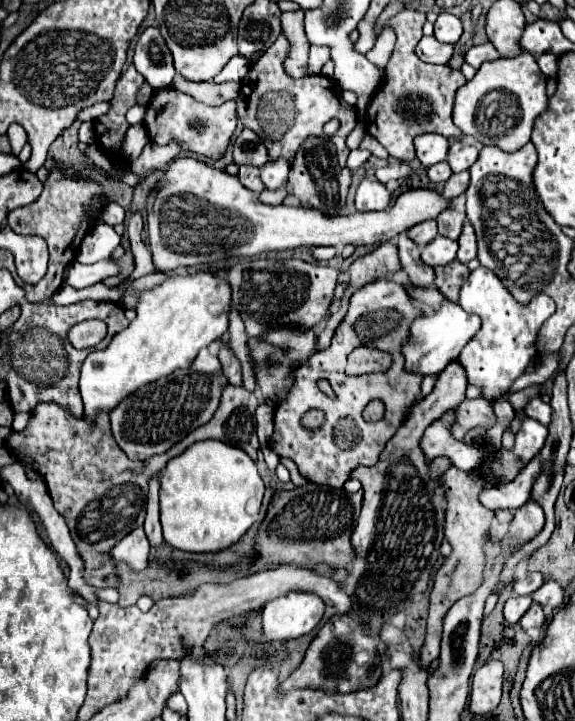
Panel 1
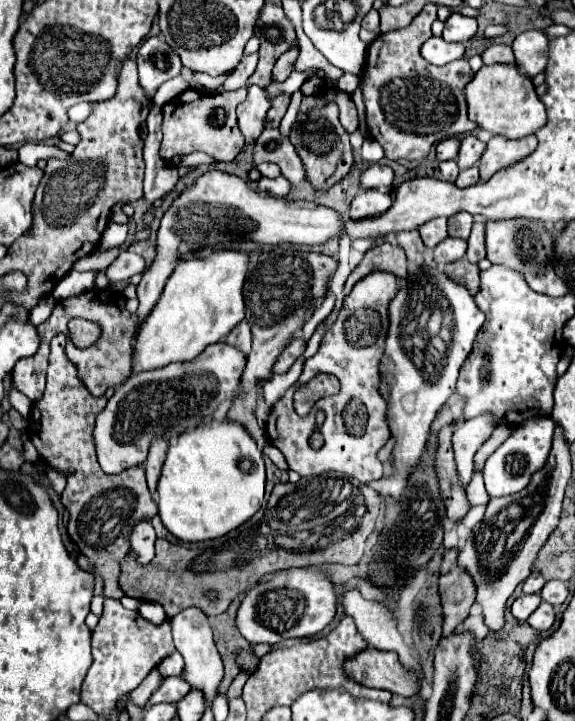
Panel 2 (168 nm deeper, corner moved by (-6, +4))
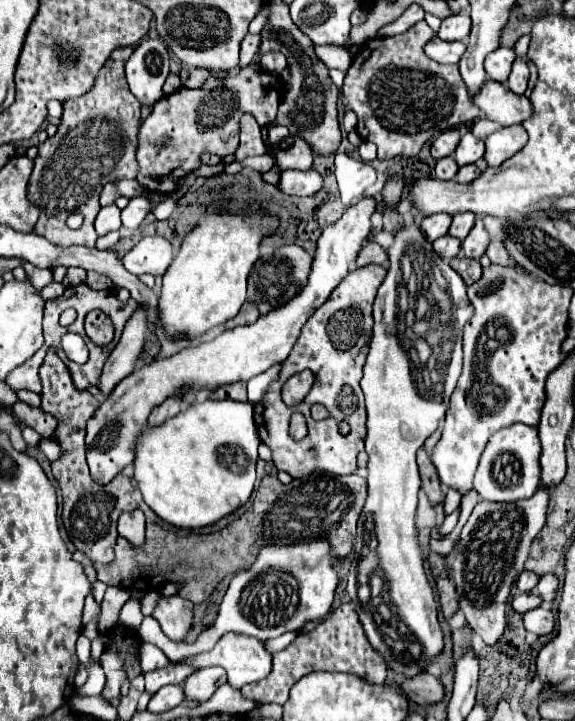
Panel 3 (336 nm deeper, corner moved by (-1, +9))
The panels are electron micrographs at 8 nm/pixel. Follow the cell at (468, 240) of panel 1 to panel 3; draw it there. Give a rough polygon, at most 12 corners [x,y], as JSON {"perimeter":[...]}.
{"perimeter":[[477,218],[461,242],[467,258],[479,260],[489,244],[483,220]]}

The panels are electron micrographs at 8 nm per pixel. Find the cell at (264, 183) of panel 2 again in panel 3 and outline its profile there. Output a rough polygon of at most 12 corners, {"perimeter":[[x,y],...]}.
{"perimeter":[[315,170],[281,172],[277,188],[313,196],[323,186]]}

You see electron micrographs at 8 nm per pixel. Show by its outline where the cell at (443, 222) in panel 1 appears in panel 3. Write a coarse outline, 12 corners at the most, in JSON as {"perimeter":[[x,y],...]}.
{"perimeter":[[475,214],[453,216],[449,234],[463,240],[475,224]]}

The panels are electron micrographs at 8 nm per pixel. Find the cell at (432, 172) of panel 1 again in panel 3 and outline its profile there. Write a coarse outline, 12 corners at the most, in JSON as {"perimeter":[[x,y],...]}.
{"perimeter":[[453,156],[437,160],[437,178],[451,180],[459,166]]}

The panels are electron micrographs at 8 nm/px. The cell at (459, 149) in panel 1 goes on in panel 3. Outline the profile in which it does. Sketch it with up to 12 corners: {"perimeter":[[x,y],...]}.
{"perimeter":[[465,132],[453,158],[459,166],[485,154],[483,140]]}

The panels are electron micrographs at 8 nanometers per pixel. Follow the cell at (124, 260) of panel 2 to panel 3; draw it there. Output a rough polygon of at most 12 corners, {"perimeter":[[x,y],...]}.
{"perimeter":[[145,236],[123,256],[135,274],[163,274],[173,260],[171,244]]}

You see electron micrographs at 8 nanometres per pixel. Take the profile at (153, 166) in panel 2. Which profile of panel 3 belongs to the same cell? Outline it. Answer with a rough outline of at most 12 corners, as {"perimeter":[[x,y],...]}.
{"perimeter":[[141,40],[125,64],[143,106],[163,98],[169,52],[161,40]]}

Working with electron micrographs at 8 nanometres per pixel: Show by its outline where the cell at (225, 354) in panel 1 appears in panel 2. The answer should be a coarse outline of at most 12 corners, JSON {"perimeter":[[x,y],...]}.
{"perimeter":[[246,321],[230,331],[226,343],[250,351],[250,325]]}

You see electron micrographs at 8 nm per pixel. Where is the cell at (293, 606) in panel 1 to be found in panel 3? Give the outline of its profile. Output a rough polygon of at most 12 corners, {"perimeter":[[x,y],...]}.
{"perimeter":[[327,540],[265,546],[233,576],[215,624],[175,644],[143,618],[171,660],[227,632],[277,638],[331,612]]}

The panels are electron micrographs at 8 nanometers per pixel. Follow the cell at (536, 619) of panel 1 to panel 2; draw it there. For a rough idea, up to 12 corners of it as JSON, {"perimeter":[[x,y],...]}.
{"perimeter":[[542,603],[528,623],[538,633],[548,631],[556,621],[554,607]]}

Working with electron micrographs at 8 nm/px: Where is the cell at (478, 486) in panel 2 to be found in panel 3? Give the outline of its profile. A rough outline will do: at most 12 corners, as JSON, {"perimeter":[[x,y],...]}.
{"perimeter":[[458,507],[439,526],[441,536],[451,533],[458,522]]}

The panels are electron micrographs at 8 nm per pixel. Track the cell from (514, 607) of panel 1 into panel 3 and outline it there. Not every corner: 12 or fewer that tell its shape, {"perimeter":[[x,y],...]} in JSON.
{"perimeter":[[533,592],[513,596],[515,612],[525,614],[541,606],[541,596]]}

